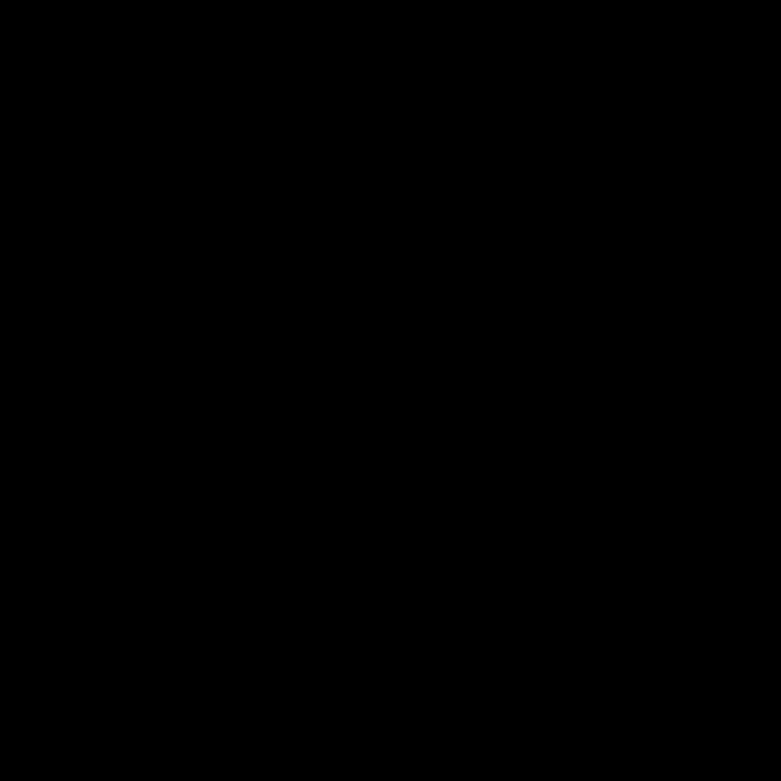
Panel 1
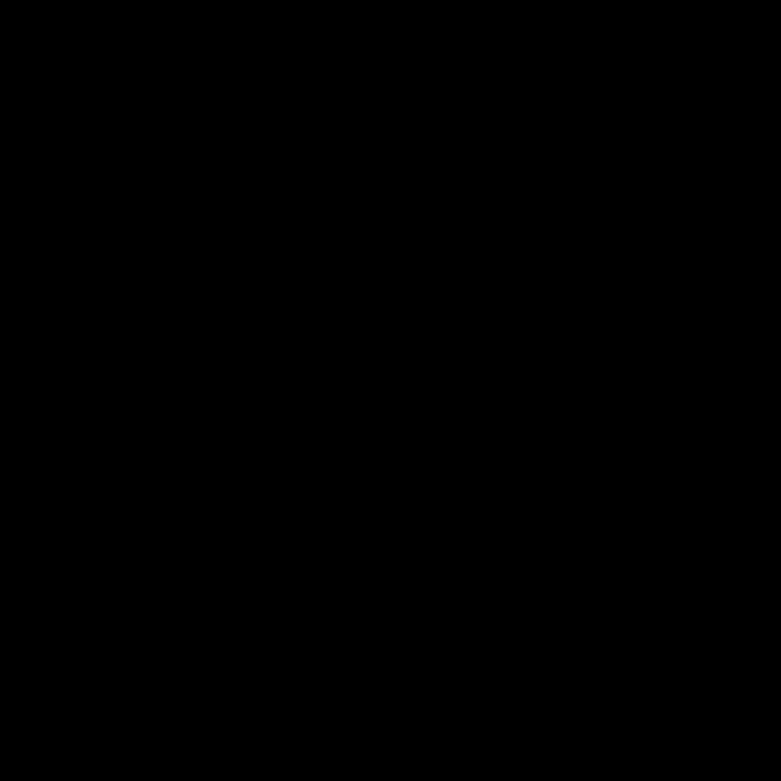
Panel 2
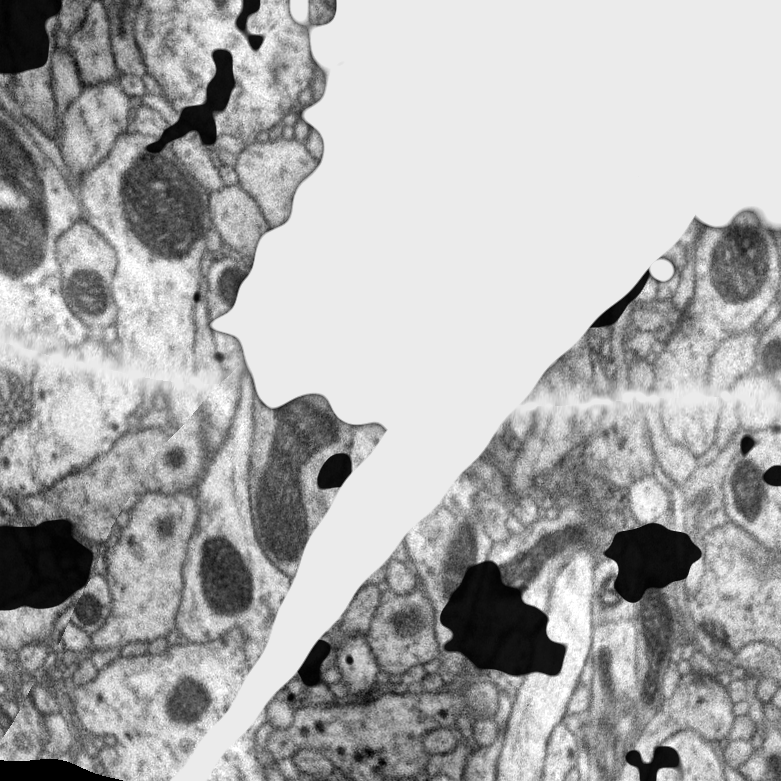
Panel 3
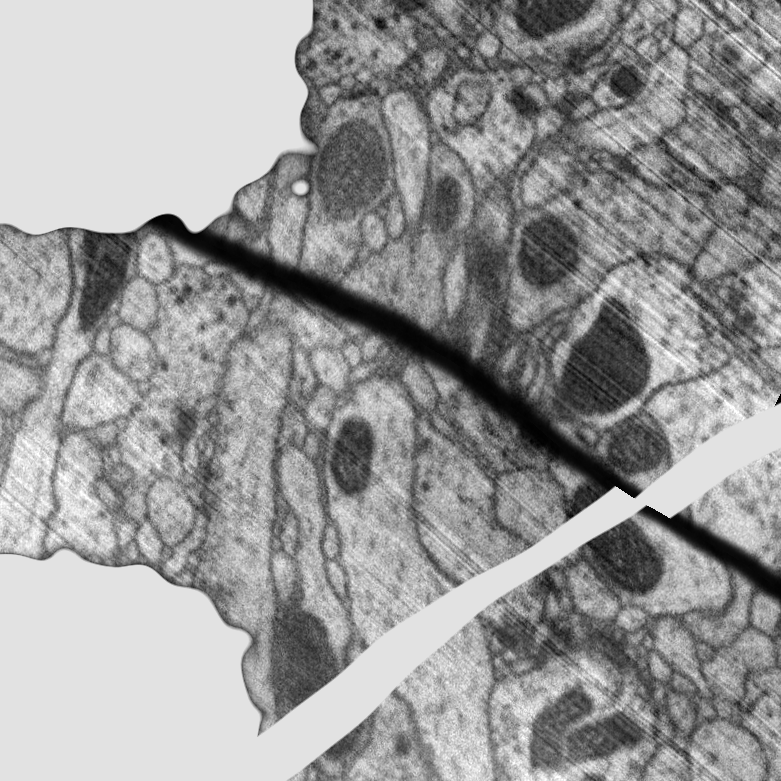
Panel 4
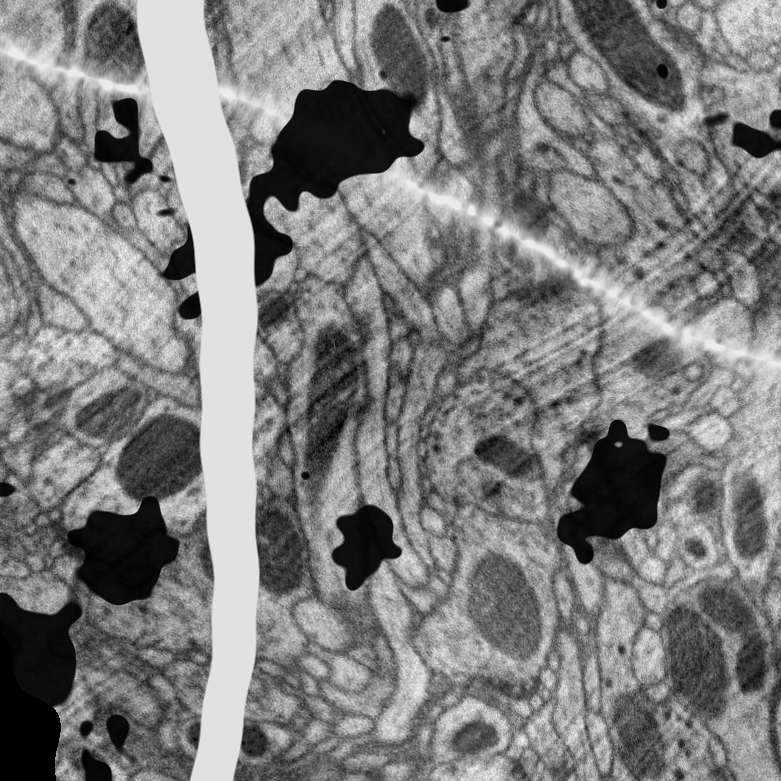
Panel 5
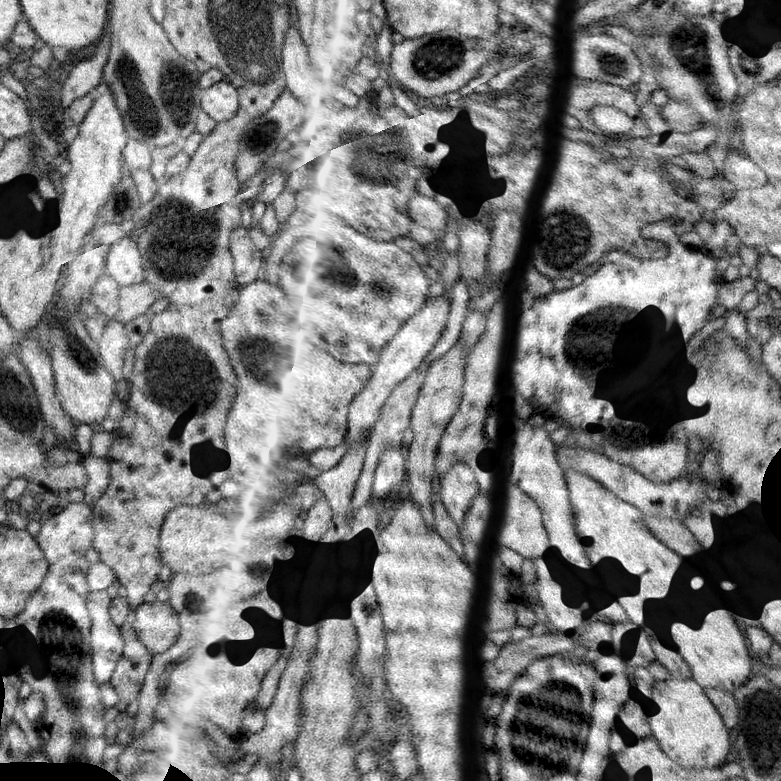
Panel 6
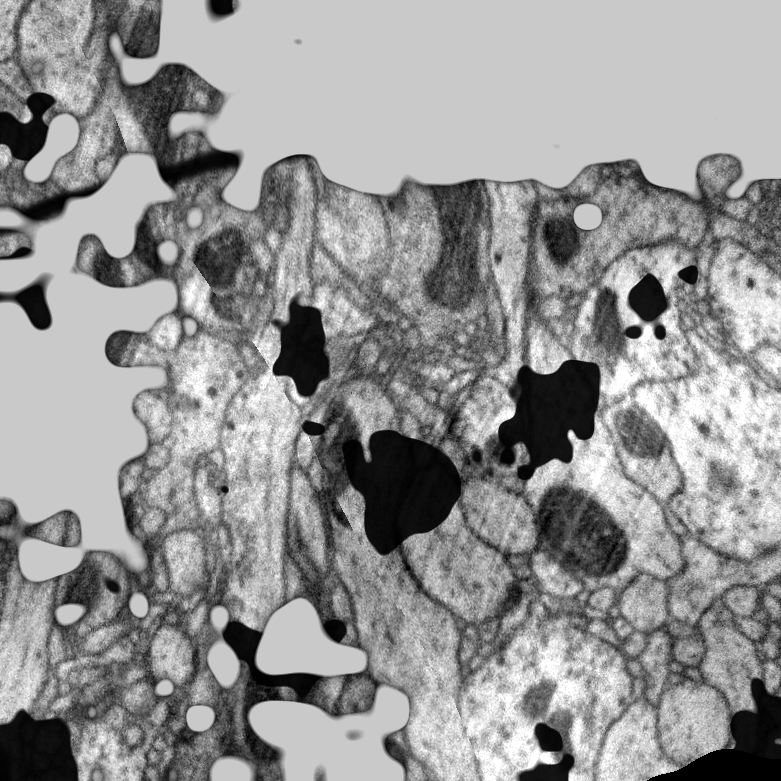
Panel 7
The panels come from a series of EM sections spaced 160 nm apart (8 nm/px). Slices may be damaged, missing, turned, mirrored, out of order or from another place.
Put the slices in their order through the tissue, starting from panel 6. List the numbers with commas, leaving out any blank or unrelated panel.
6, 5, 4, 7, 3

